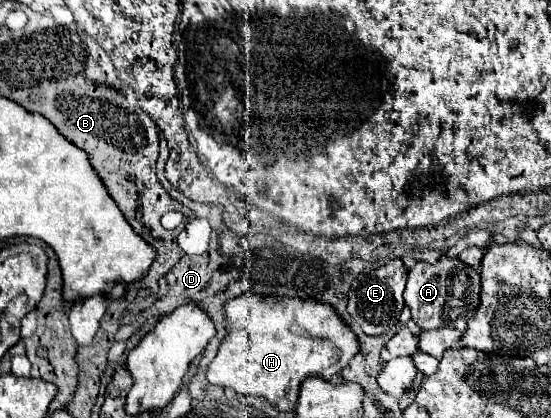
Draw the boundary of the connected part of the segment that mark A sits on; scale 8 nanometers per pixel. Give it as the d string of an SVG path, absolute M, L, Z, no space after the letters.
M441 256L437 264L417 262L407 274L407 286L403 292L405 304L411 308L411 318L421 330L437 330L437 328L455 328L465 330L467 320L479 306L481 292L481 276L475 268L463 264L459 258Z

